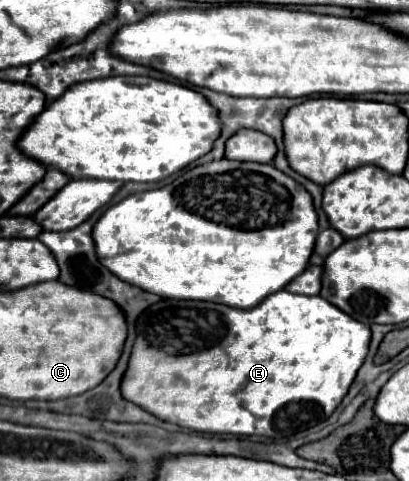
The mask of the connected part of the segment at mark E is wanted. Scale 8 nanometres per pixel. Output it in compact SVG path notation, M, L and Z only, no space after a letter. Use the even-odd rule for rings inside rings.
M276 292L270 294L264 302L260 302L254 310L234 310L222 304L210 304L210 302L178 302L178 300L162 300L154 304L152 308L144 310L136 320L136 340L132 346L132 354L128 360L128 368L124 372L124 380L120 384L120 392L124 392L126 400L132 400L132 404L140 404L146 412L152 412L152 416L178 424L182 428L198 430L198 432L212 432L212 434L236 434L236 436L266 436L272 440L290 440L292 434L302 432L310 426L316 426L318 422L326 420L336 406L346 396L350 384L356 378L358 368L362 366L366 352L370 344L370 326L354 320L352 316L340 312L336 306L328 304L320 296L300 296L290 292Z

